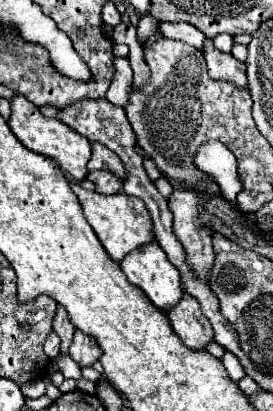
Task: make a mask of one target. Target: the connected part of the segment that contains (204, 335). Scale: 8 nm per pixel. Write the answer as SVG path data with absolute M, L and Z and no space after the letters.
M183 293L183 299L167 313L167 317L173 331L189 349L201 351L213 341L213 327L201 313L197 299L193 299L191 295Z

